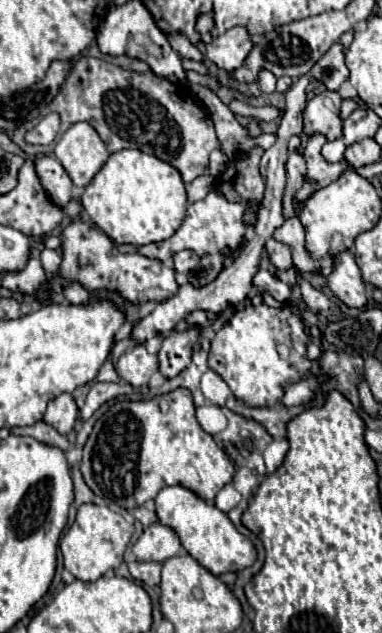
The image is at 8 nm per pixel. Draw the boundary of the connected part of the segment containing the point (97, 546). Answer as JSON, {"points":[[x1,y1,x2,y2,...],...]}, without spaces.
{"points":[[83,504,77,512,73,526,61,538,61,552,65,568,83,582,93,582,101,578,107,570,119,568,123,562,123,552,131,540,133,524,129,524,121,514,109,510,107,506,97,504]]}

